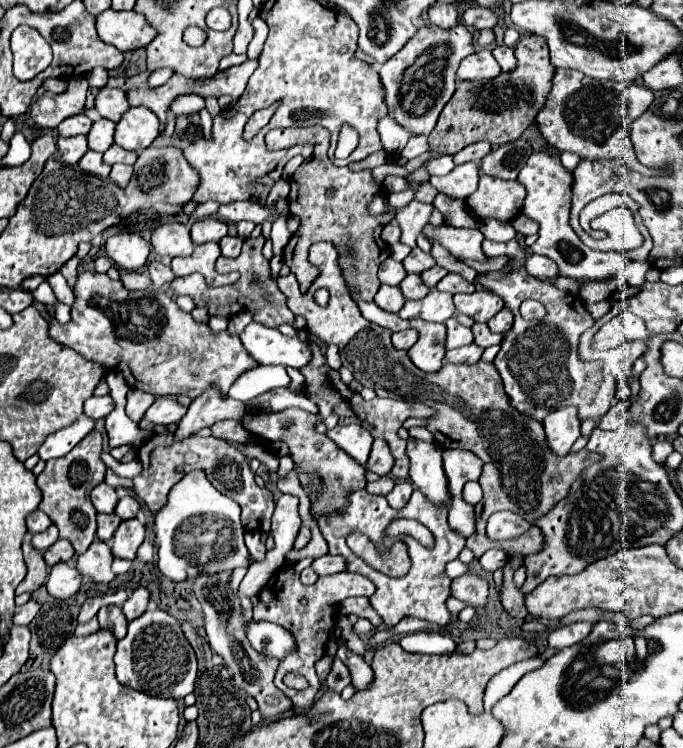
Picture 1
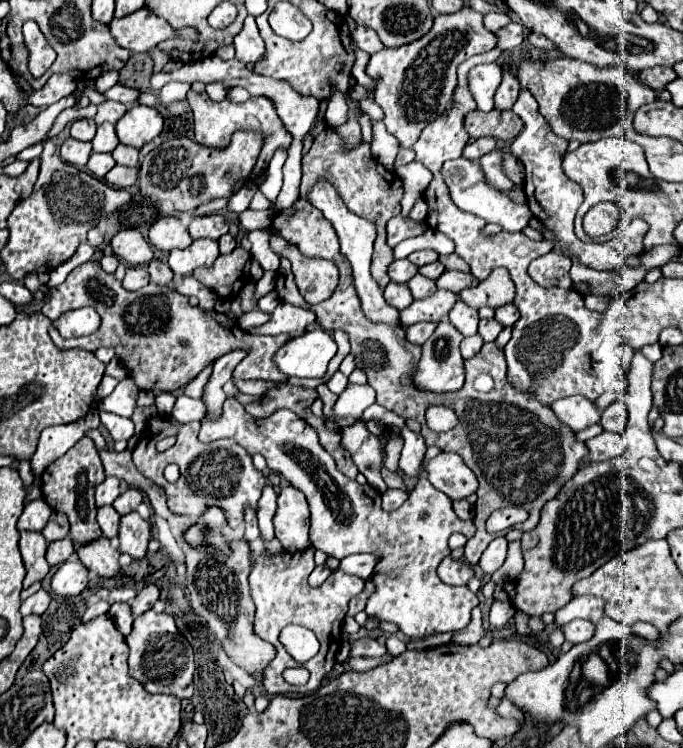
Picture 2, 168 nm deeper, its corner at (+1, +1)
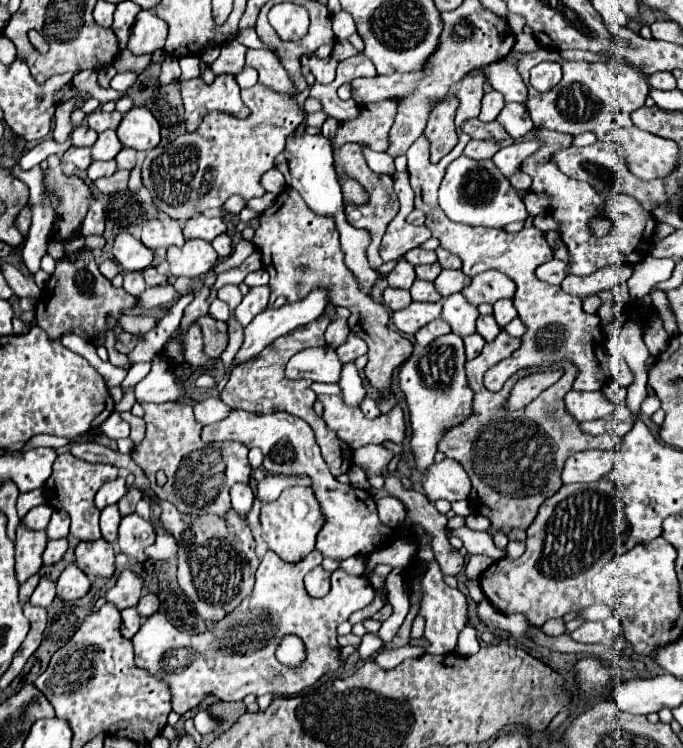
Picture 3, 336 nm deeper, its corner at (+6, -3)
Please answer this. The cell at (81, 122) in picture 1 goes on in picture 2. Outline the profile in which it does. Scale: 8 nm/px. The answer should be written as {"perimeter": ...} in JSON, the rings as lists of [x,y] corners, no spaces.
{"perimeter":[[[79,119],[71,125],[69,135],[77,141],[91,141],[95,137],[95,131],[97,131],[97,125],[93,119]]]}

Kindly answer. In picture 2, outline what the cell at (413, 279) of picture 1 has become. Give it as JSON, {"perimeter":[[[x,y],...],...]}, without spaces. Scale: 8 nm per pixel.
{"perimeter":[[[417,273],[417,275],[415,275],[407,285],[409,285],[409,289],[411,289],[411,293],[413,293],[415,299],[429,297],[429,295],[433,295],[433,293],[437,291],[435,281],[433,281],[433,279],[427,279],[427,277],[419,275],[419,273]]]}

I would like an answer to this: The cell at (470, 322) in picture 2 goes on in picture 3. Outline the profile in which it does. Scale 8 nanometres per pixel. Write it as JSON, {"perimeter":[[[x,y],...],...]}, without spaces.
{"perimeter":[[[454,293],[444,299],[444,309],[442,309],[442,319],[450,323],[452,333],[466,337],[476,333],[476,319],[478,311],[474,305],[466,303],[462,293]]]}

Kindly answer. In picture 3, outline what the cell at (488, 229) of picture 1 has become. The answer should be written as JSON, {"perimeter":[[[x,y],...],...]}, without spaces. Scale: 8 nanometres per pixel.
{"perimeter":[[[458,157],[446,169],[446,175],[440,185],[440,207],[448,215],[448,219],[464,225],[482,225],[482,227],[504,227],[514,221],[526,221],[530,215],[518,197],[518,193],[510,187],[508,179],[488,161],[474,161],[468,157]]]}

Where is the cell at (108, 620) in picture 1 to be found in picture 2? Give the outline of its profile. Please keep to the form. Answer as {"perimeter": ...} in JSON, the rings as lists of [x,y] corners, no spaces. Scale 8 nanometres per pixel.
{"perimeter":[[[115,603],[115,605],[111,605],[109,615],[111,615],[111,619],[113,619],[115,625],[117,625],[117,629],[119,629],[123,635],[129,635],[129,633],[131,633],[133,615],[131,615],[129,603]]]}

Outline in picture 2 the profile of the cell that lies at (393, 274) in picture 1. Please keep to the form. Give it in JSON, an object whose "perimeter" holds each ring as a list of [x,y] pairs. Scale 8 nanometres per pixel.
{"perimeter":[[[401,259],[401,261],[393,261],[389,267],[389,277],[395,283],[407,283],[415,273],[419,271],[419,267],[415,267],[411,261]]]}

